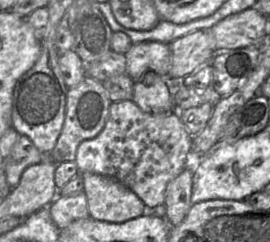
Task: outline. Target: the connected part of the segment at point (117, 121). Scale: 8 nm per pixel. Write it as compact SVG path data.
M133 100L111 102L105 125L98 135L82 141L76 152L75 163L79 173L91 172L117 179L130 188L148 209L163 205L166 188L192 160L193 136L189 133L179 112L152 115L142 111Z

